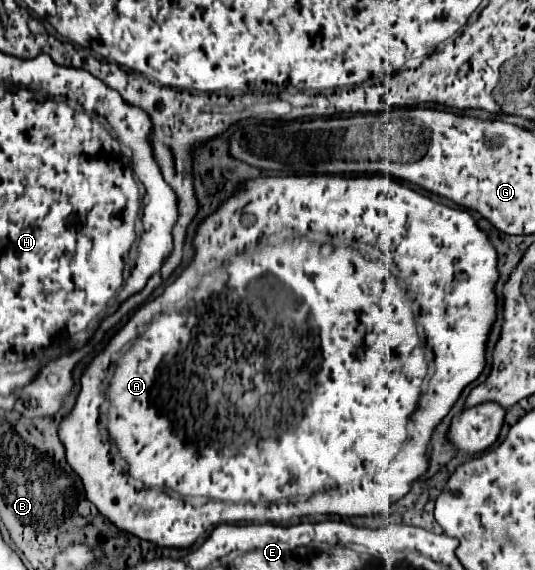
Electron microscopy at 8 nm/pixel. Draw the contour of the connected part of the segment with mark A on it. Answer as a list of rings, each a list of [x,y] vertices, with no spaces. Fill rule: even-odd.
[[[292,175],[292,177],[258,177],[258,179],[248,179],[248,181],[244,181],[244,185],[240,185],[240,189],[238,189],[238,191],[236,191],[236,195],[232,195],[232,197],[228,197],[228,201],[222,201],[222,203],[220,203],[220,205],[218,205],[218,209],[216,209],[216,211],[214,211],[214,213],[213,213],[213,214],[211,214],[211,215],[210,215],[210,216],[208,216],[208,217],[206,217],[206,219],[204,219],[204,221],[202,221],[202,223],[200,223],[200,225],[198,225],[198,229],[197,229],[197,232],[196,232],[196,235],[195,235],[195,237],[194,237],[194,240],[193,240],[193,245],[194,245],[194,246],[195,246],[195,256],[194,256],[194,260],[192,260],[192,262],[191,262],[191,263],[190,263],[190,264],[189,264],[189,265],[188,265],[188,266],[187,266],[187,267],[186,267],[186,268],[185,268],[185,269],[184,269],[184,270],[183,270],[183,271],[182,271],[182,273],[181,273],[181,274],[180,274],[180,275],[179,275],[179,276],[178,276],[178,277],[177,277],[177,278],[176,278],[176,280],[175,280],[175,281],[174,281],[174,282],[173,282],[173,283],[171,283],[171,284],[168,284],[168,285],[167,285],[167,286],[166,286],[166,287],[165,287],[165,290],[164,290],[164,292],[163,292],[163,294],[161,294],[161,295],[160,295],[160,296],[159,296],[159,297],[157,297],[157,298],[155,298],[155,299],[153,299],[153,300],[150,300],[150,301],[148,301],[148,302],[146,302],[146,303],[144,303],[144,304],[142,304],[142,305],[141,305],[141,306],[140,306],[140,307],[139,307],[139,308],[138,308],[138,309],[137,309],[137,310],[136,310],[136,311],[135,311],[135,313],[133,313],[133,314],[132,314],[132,315],[131,315],[131,317],[130,317],[130,318],[129,318],[129,320],[128,320],[128,321],[127,321],[127,323],[126,323],[126,324],[125,324],[125,325],[124,325],[124,326],[123,326],[123,327],[122,327],[122,328],[121,328],[121,329],[120,329],[120,330],[119,330],[119,331],[118,331],[118,332],[117,332],[117,333],[116,333],[116,334],[115,334],[115,335],[113,335],[113,336],[112,336],[112,337],[111,337],[111,338],[110,338],[110,340],[109,340],[109,342],[108,342],[108,343],[107,343],[107,345],[106,345],[106,347],[105,347],[105,348],[104,348],[104,349],[103,349],[103,350],[101,350],[101,351],[100,351],[100,352],[99,352],[99,353],[98,353],[98,354],[97,354],[97,355],[96,355],[96,357],[95,357],[95,358],[94,358],[94,359],[93,359],[93,360],[92,360],[92,362],[91,362],[91,363],[90,363],[90,365],[88,365],[88,367],[86,367],[86,371],[84,371],[84,375],[82,375],[82,377],[80,377],[80,393],[78,393],[78,397],[76,397],[76,405],[74,405],[74,407],[72,407],[72,411],[70,411],[70,415],[68,415],[68,417],[64,417],[64,419],[62,419],[62,421],[60,421],[60,429],[58,429],[58,433],[60,433],[60,441],[62,441],[62,445],[64,445],[64,449],[66,449],[66,461],[68,461],[68,465],[70,465],[70,467],[72,467],[72,471],[76,471],[76,473],[78,473],[78,477],[80,477],[80,479],[82,479],[82,483],[84,483],[84,491],[86,491],[86,499],[88,499],[88,501],[90,501],[90,503],[92,503],[92,505],[96,505],[96,509],[98,509],[98,511],[100,511],[100,513],[102,513],[102,515],[104,515],[104,517],[106,517],[106,519],[110,519],[110,521],[112,521],[112,523],[114,523],[114,525],[116,525],[116,527],[118,527],[118,529],[120,529],[120,531],[126,531],[126,533],[132,533],[132,535],[136,535],[136,537],[140,537],[140,539],[146,539],[146,541],[152,541],[152,543],[156,543],[156,545],[160,545],[160,547],[170,547],[170,549],[188,549],[188,547],[190,547],[190,545],[194,545],[194,543],[196,543],[196,539],[198,539],[198,537],[200,537],[200,535],[204,535],[204,533],[208,533],[208,531],[212,531],[212,527],[216,527],[216,525],[222,525],[222,523],[240,523],[240,521],[252,521],[252,523],[268,523],[268,521],[272,521],[272,523],[284,523],[284,521],[290,521],[290,519],[296,519],[296,517],[304,517],[304,515],[314,515],[314,513],[320,513],[320,515],[344,515],[344,517],[370,517],[370,515],[388,515],[388,513],[390,513],[390,505],[394,505],[394,503],[396,503],[396,501],[400,501],[400,499],[402,499],[402,497],[404,497],[404,495],[406,495],[406,493],[408,493],[408,491],[410,491],[410,489],[412,489],[412,483],[414,483],[414,481],[418,481],[418,479],[420,479],[420,477],[422,477],[422,475],[424,475],[424,473],[426,473],[426,469],[428,469],[428,463],[430,463],[430,461],[428,461],[428,443],[430,443],[430,439],[432,439],[432,433],[434,433],[434,429],[436,429],[436,425],[438,425],[438,423],[440,423],[440,421],[442,421],[442,419],[444,419],[444,417],[446,417],[446,415],[448,415],[448,411],[450,411],[450,409],[452,409],[452,407],[454,407],[454,403],[456,403],[456,401],[458,401],[458,397],[460,397],[460,393],[462,393],[462,391],[464,391],[464,387],[466,387],[466,385],[470,385],[470,383],[472,383],[472,381],[476,381],[476,379],[478,379],[478,377],[480,377],[480,375],[482,375],[482,371],[484,371],[484,367],[486,367],[486,343],[488,343],[488,333],[490,333],[490,327],[492,327],[492,323],[494,323],[494,319],[496,319],[496,287],[494,287],[494,285],[496,285],[496,281],[498,281],[498,277],[500,277],[500,271],[498,271],[498,253],[496,253],[496,249],[494,249],[494,245],[492,245],[492,241],[490,241],[490,237],[488,237],[488,235],[486,235],[486,233],[484,233],[484,231],[482,231],[482,229],[480,229],[480,227],[478,227],[478,225],[476,225],[476,221],[474,221],[474,217],[472,217],[472,215],[470,215],[470,213],[468,213],[468,211],[464,211],[464,209],[452,209],[452,207],[446,207],[446,205],[442,205],[442,203],[436,203],[436,201],[432,201],[432,199],[430,199],[430,197],[426,197],[426,195],[422,195],[422,193],[418,193],[418,191],[414,191],[414,189],[410,189],[410,187],[404,187],[404,185],[400,185],[400,183],[396,183],[396,181],[394,181],[394,179],[392,179],[392,177],[388,177],[388,175],[372,175],[372,176],[358,176],[358,177],[340,177],[340,175],[314,175],[314,177],[312,177],[312,175],[302,175],[302,177],[296,177],[296,175]],[[316,232],[320,232],[320,233],[328,233],[328,235],[329,235],[329,237],[330,237],[330,238],[331,238],[331,241],[327,241],[327,242],[325,242],[325,243],[318,243],[318,242],[317,242],[317,240],[318,240],[318,238],[319,238],[319,236],[318,236],[318,233],[316,233]],[[332,235],[334,235],[334,237],[338,237],[338,239],[340,239],[340,241],[344,241],[344,245],[335,245],[335,244],[334,244],[334,243],[333,243],[333,242],[332,242]],[[354,241],[356,241],[356,243],[360,243],[360,241],[362,241],[362,243],[386,243],[386,251],[388,251],[388,253],[394,253],[394,261],[396,261],[396,265],[398,265],[398,267],[400,267],[400,282],[401,282],[401,283],[403,283],[403,285],[404,285],[404,286],[405,286],[405,288],[406,288],[406,289],[408,289],[408,293],[410,293],[410,295],[412,295],[412,297],[410,297],[410,296],[409,296],[409,295],[406,295],[406,289],[404,289],[404,287],[400,287],[400,285],[398,285],[398,279],[396,279],[396,277],[392,277],[392,273],[390,273],[390,269],[388,269],[388,267],[386,267],[386,263],[384,263],[384,261],[370,261],[370,259],[368,259],[368,261],[366,261],[366,257],[364,257],[364,255],[362,255],[362,253],[360,253],[360,251],[358,251],[358,249],[356,249],[356,247],[352,247],[352,245],[350,245],[350,243],[354,243]],[[408,297],[409,297],[409,298],[410,298],[410,299],[411,299],[411,300],[412,300],[412,301],[413,301],[413,302],[414,302],[414,303],[415,303],[415,302],[416,302],[416,301],[418,301],[418,303],[420,303],[420,306],[419,306],[419,308],[418,308],[418,310],[417,310],[417,311],[416,311],[416,313],[414,313],[414,305],[412,305],[412,301],[408,301]],[[164,312],[169,312],[169,313],[170,313],[170,314],[171,314],[171,319],[165,319],[165,320],[167,320],[167,337],[166,337],[166,339],[164,339],[164,337],[160,337],[160,335],[158,335],[158,337],[152,337],[152,335],[150,335],[150,337],[148,337],[148,329],[146,329],[146,331],[144,331],[144,333],[140,333],[140,335],[138,335],[138,328],[139,328],[139,327],[147,327],[147,326],[149,326],[149,324],[150,324],[150,329],[152,329],[152,327],[154,327],[154,321],[152,321],[152,320],[153,320],[153,319],[155,319],[155,318],[156,318],[156,317],[157,317],[157,320],[158,320],[158,316],[159,316],[159,315],[160,315],[160,314],[161,314],[161,313],[164,313]],[[431,349],[432,349],[432,351],[434,351],[434,365],[436,365],[436,373],[434,373],[434,377],[432,377],[432,381],[430,381],[430,385],[429,385],[429,384],[426,384],[426,375],[427,375],[427,374],[428,374],[428,371],[429,371],[429,367],[428,367],[428,361],[427,361],[427,359],[426,359],[426,351],[427,351],[427,350],[431,350]],[[105,393],[106,393],[106,397],[108,397],[108,401],[110,401],[110,407],[108,407],[108,411],[106,411],[106,433],[105,433],[105,431],[104,431],[104,430],[103,430],[103,428],[102,428],[102,424],[100,424],[100,416],[101,416],[101,414],[102,414],[102,411],[103,411],[103,409],[104,409],[104,408],[105,408],[105,406],[106,406],[106,405],[107,405],[107,401],[106,401],[106,397],[105,397]],[[408,417],[412,417],[412,421],[414,421],[414,423],[412,423],[412,427],[408,427]],[[108,441],[112,441],[112,445],[114,445],[114,447],[116,447],[116,451],[118,451],[118,453],[120,453],[120,457],[122,457],[122,459],[124,459],[124,461],[126,461],[126,472],[125,472],[125,470],[123,470],[123,471],[122,471],[122,466],[121,466],[121,465],[118,465],[118,463],[119,463],[119,462],[117,462],[117,461],[115,461],[115,460],[114,460],[114,459],[110,459],[110,449],[112,449],[112,445],[110,445],[110,443],[108,443]],[[130,477],[132,477],[132,479],[134,479],[134,481],[140,481],[140,483],[142,483],[142,487],[140,487],[140,485],[136,485],[136,487],[134,487],[134,485],[132,485],[132,483],[130,483],[130,481],[128,481],[128,479],[130,479]],[[196,497],[204,497],[204,499],[210,499],[210,501],[208,501],[208,503],[206,503],[206,505],[202,505],[202,507],[194,507],[194,505],[188,505],[188,503],[186,503],[186,499],[196,499]]]

